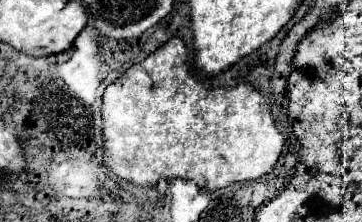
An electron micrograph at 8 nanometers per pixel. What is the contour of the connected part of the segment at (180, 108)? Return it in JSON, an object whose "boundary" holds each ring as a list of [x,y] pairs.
{"boundary":[[[173,37],[155,49],[145,61],[131,65],[103,93],[103,147],[105,163],[135,185],[155,185],[157,179],[191,179],[199,187],[215,191],[235,181],[251,181],[269,173],[283,149],[285,137],[277,129],[269,101],[251,85],[237,83],[235,87],[207,87],[191,73],[187,45]]]}

